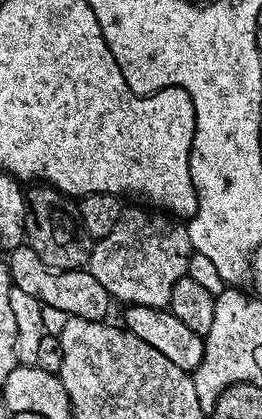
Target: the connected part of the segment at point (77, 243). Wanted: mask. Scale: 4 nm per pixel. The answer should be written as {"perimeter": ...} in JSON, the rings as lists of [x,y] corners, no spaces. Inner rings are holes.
{"perimeter":[[[34,184],[25,191],[26,242],[53,270],[80,270],[90,261],[95,239],[88,236],[80,218],[78,202],[69,194],[61,194],[55,186]]]}

